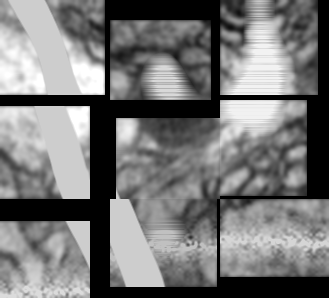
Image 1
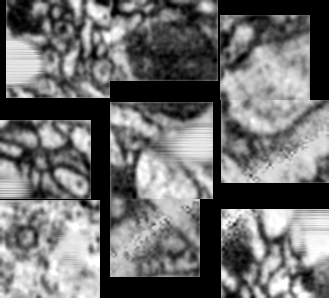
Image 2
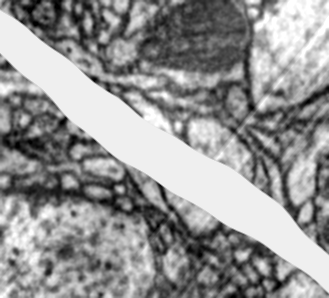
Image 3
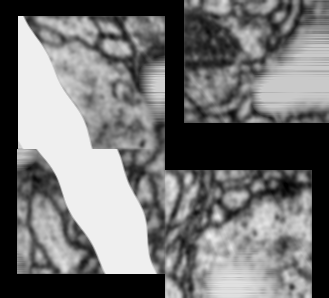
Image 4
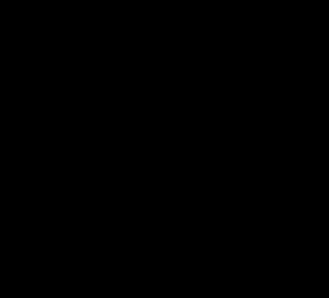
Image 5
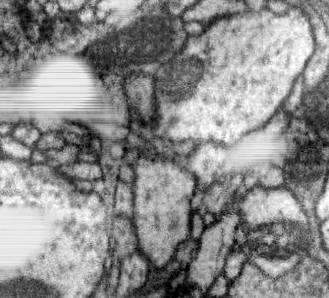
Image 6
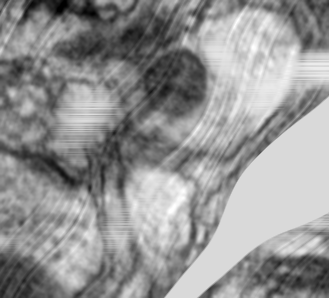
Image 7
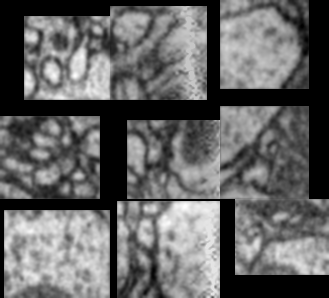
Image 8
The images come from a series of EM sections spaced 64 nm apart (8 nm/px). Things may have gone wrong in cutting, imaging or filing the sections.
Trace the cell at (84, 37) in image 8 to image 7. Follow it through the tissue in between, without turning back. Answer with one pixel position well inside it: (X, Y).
(17, 12)

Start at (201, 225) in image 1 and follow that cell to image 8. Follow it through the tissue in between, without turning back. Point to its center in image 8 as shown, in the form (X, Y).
(144, 278)

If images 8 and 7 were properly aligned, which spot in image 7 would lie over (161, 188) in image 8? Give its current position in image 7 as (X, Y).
(109, 136)

